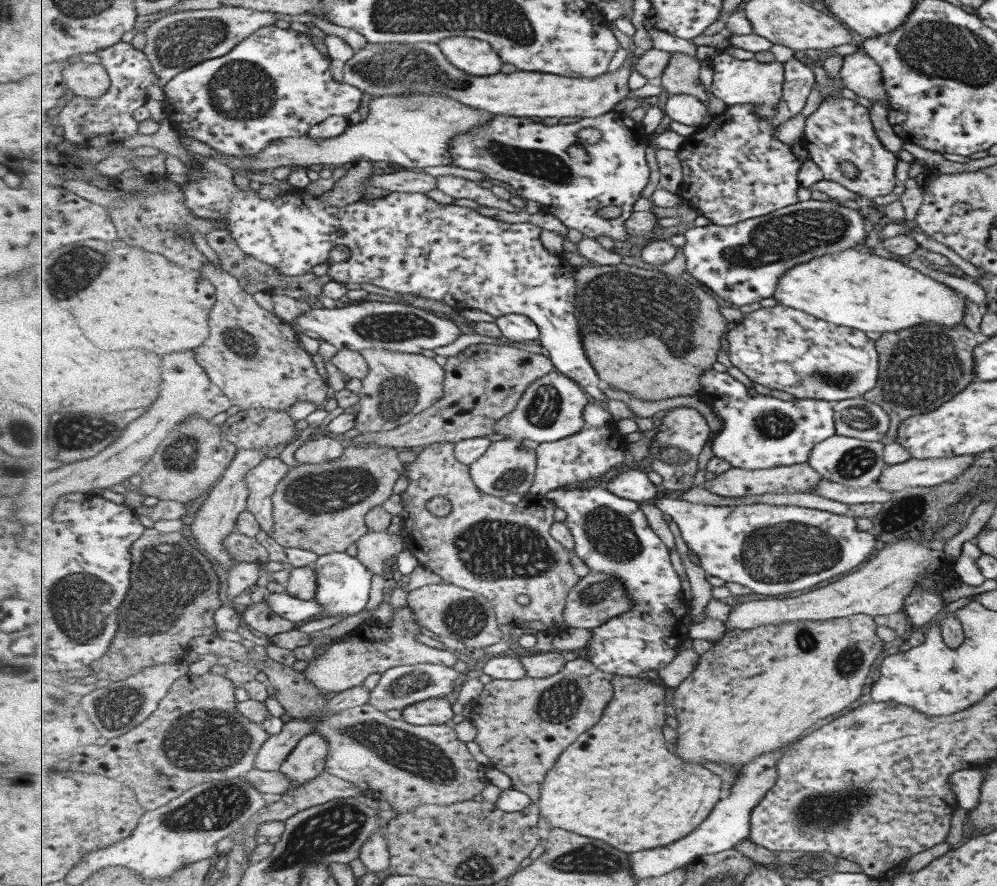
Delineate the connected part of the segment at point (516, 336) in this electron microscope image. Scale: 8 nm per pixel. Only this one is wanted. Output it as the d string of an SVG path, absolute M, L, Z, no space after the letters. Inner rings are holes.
M507 314L496 318L495 322L502 331L503 338L514 343L538 343L540 329L537 323L525 314Z

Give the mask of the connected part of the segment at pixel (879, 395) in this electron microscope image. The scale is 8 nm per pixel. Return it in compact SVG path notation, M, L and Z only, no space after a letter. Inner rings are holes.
M929 322L927 326L917 326L903 332L881 333L874 341L878 354L878 372L876 383L871 390L862 394L869 402L880 406L889 418L887 440L897 436L899 422L917 414L925 414L947 402L949 398L961 392L973 378L973 351L980 343L981 336L973 334L967 328L956 326L945 329ZM915 340L927 340L915 348Z

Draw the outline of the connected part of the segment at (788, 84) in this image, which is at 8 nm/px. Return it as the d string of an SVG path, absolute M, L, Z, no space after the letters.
M791 59L784 64L784 67L785 84L783 84L782 99L777 103L775 117L771 119L757 117L757 114L753 112L753 105L729 105L721 114L708 119L700 129L687 136L678 150L684 172L679 197L687 206L696 209L700 216L707 218L710 224L739 225L739 222L763 217L775 210L799 203L799 194L803 192L799 186L799 166L803 164L803 161L793 154L789 144L781 142L775 136L775 129L799 114L807 100L807 95L816 82L811 68L806 66L805 62Z

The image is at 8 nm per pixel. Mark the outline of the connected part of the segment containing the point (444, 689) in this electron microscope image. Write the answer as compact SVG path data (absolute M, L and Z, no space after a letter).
M421 663L393 667L382 674L378 685L374 688L369 704L381 711L400 710L413 704L449 696L452 686L462 679L462 673L452 667L437 663Z

